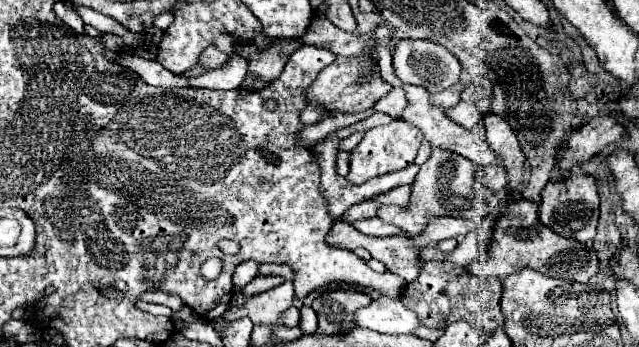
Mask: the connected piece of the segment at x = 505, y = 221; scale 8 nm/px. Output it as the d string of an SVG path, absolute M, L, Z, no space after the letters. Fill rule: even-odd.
M517 201L509 205L493 233L493 243L491 243L491 259L489 263L473 263L469 269L471 273L479 275L493 275L493 277L507 277L523 267L531 267L543 275L565 279L565 281L579 281L587 283L593 275L599 273L599 259L597 251L589 247L587 243L577 243L575 239L565 239L557 235L553 229L545 227L539 217L537 217L537 203L531 201Z

